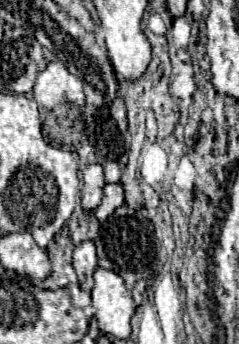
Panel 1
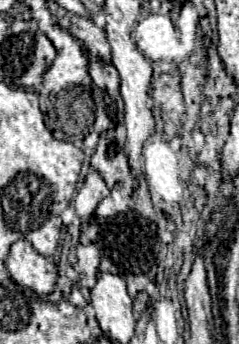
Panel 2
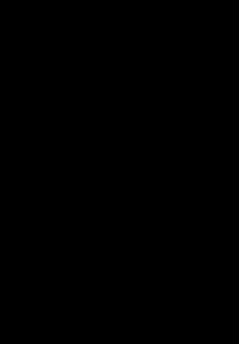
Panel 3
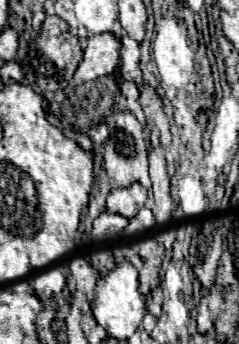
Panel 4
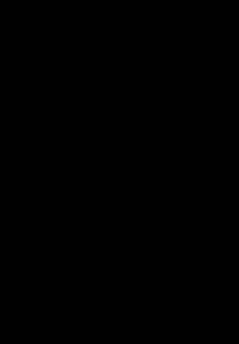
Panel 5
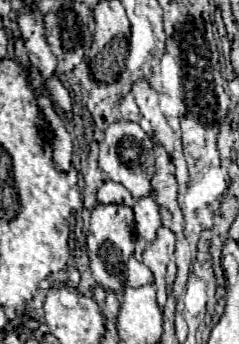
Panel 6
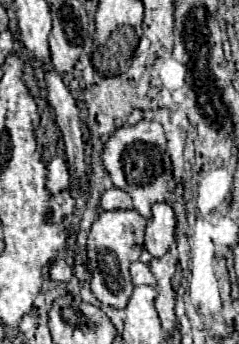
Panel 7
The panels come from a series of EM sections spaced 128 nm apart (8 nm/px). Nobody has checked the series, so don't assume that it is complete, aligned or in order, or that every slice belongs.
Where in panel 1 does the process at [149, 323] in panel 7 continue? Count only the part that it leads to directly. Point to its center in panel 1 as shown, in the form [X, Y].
[116, 308]

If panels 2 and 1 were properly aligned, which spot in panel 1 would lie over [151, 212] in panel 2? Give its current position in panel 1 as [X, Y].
[150, 210]

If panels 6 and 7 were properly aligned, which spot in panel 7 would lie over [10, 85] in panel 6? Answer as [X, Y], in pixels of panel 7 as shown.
[14, 85]

